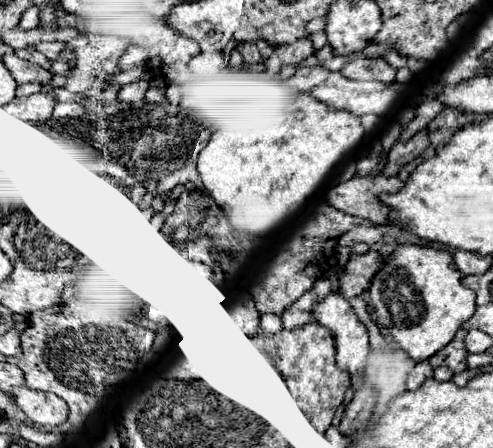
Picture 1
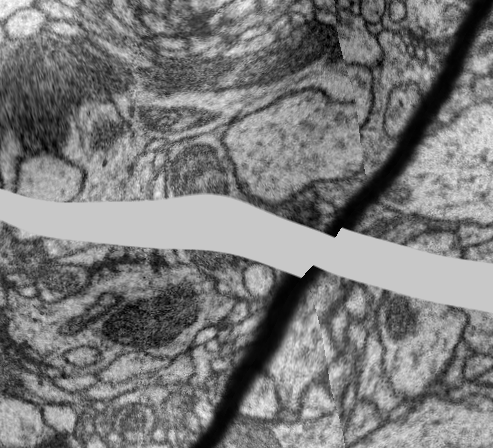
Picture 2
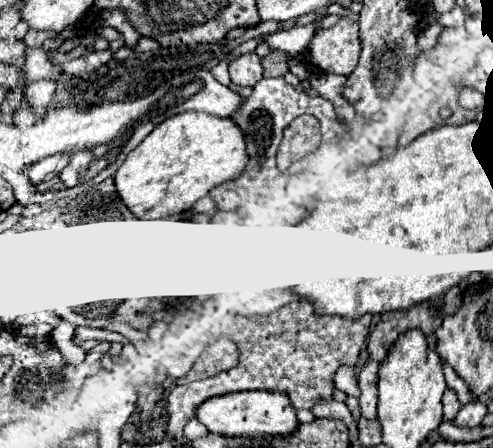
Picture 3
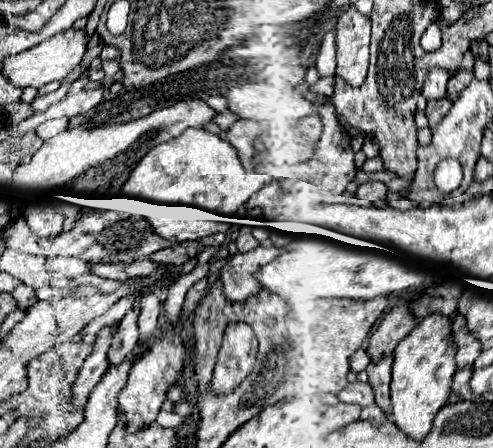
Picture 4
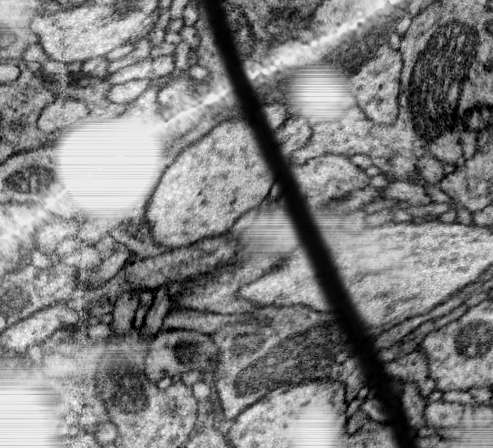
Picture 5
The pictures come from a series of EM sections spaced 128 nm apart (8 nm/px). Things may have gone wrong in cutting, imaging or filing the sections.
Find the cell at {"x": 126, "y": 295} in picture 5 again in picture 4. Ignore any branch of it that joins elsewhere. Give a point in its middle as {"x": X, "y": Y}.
{"x": 97, "y": 363}

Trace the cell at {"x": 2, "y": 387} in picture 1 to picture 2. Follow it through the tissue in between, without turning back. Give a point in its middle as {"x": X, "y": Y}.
{"x": 84, "y": 357}

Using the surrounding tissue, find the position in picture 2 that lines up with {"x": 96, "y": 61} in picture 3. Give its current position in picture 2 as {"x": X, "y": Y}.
{"x": 251, "y": 38}

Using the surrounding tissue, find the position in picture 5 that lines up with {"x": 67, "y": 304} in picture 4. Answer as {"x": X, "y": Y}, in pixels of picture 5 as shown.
{"x": 93, "y": 284}

